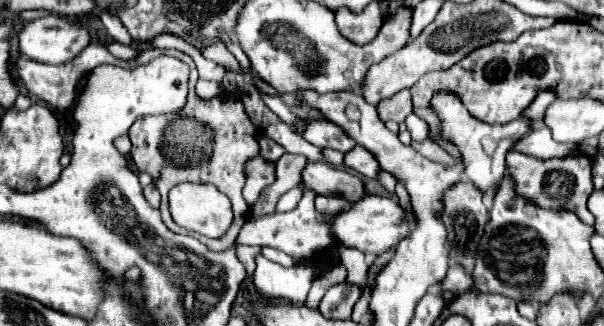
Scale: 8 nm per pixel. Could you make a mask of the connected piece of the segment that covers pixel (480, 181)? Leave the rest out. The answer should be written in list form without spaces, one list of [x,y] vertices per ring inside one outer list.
[[[436,91],[430,107],[434,109],[434,113],[440,119],[440,133],[442,137],[448,137],[448,141],[452,145],[456,145],[458,153],[460,153],[460,161],[464,165],[464,175],[466,179],[470,179],[478,189],[488,189],[488,187],[496,187],[500,183],[500,177],[504,175],[504,157],[506,153],[512,149],[512,145],[522,139],[528,133],[528,125],[524,119],[516,119],[504,125],[488,125],[476,117],[472,117],[468,113],[468,109],[462,105],[460,97],[456,97],[456,93],[452,91]]]

